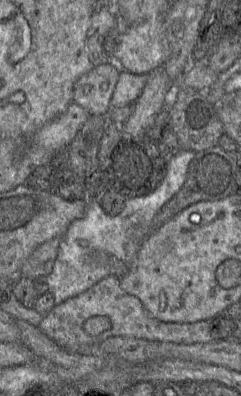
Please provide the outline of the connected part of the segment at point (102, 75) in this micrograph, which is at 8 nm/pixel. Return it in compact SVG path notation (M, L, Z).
M115 63L94 66L74 85L73 103L90 115L107 115L111 98L121 71Z

